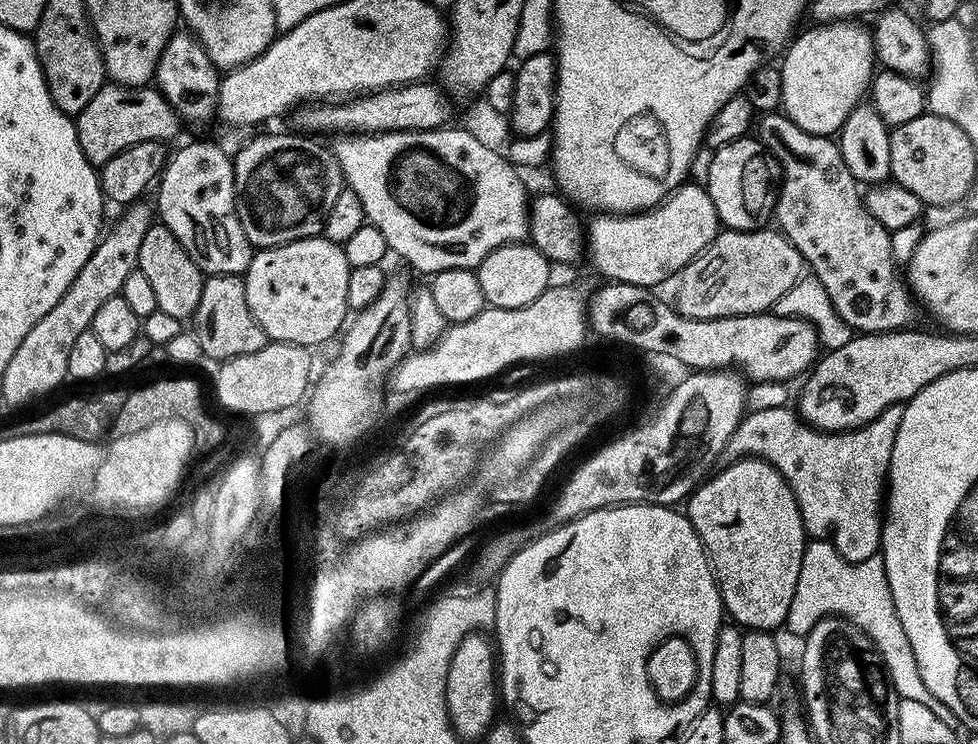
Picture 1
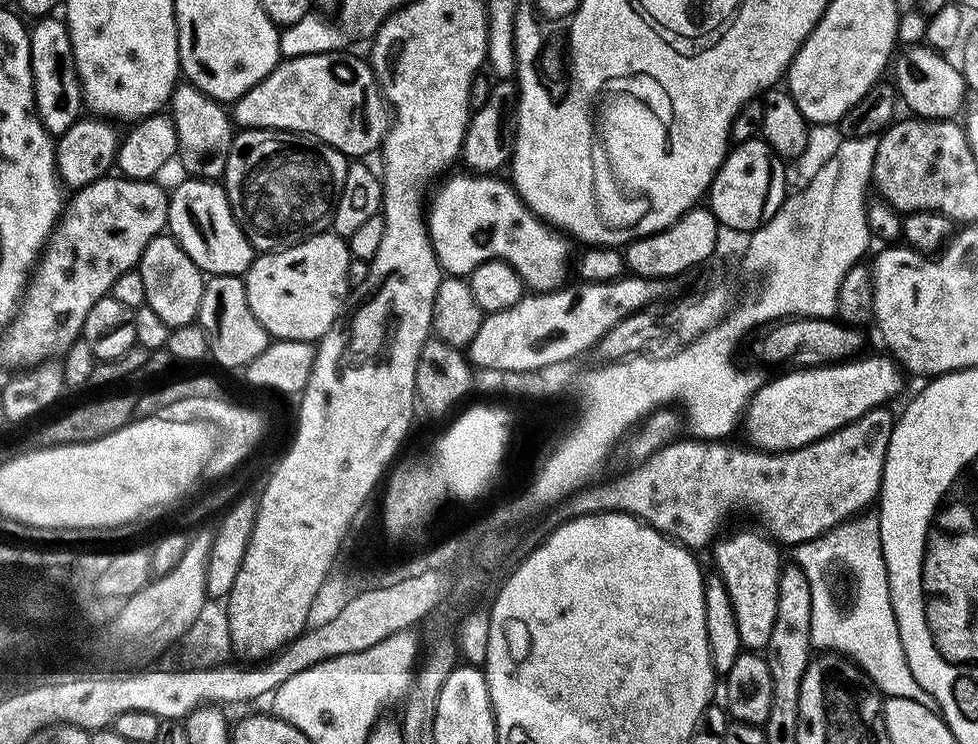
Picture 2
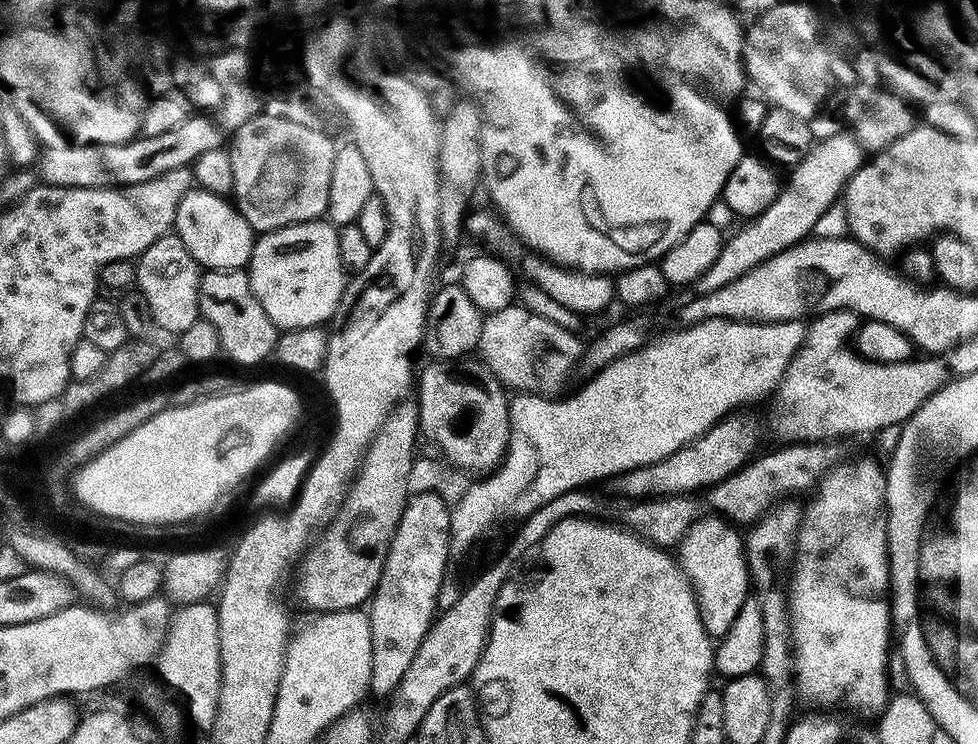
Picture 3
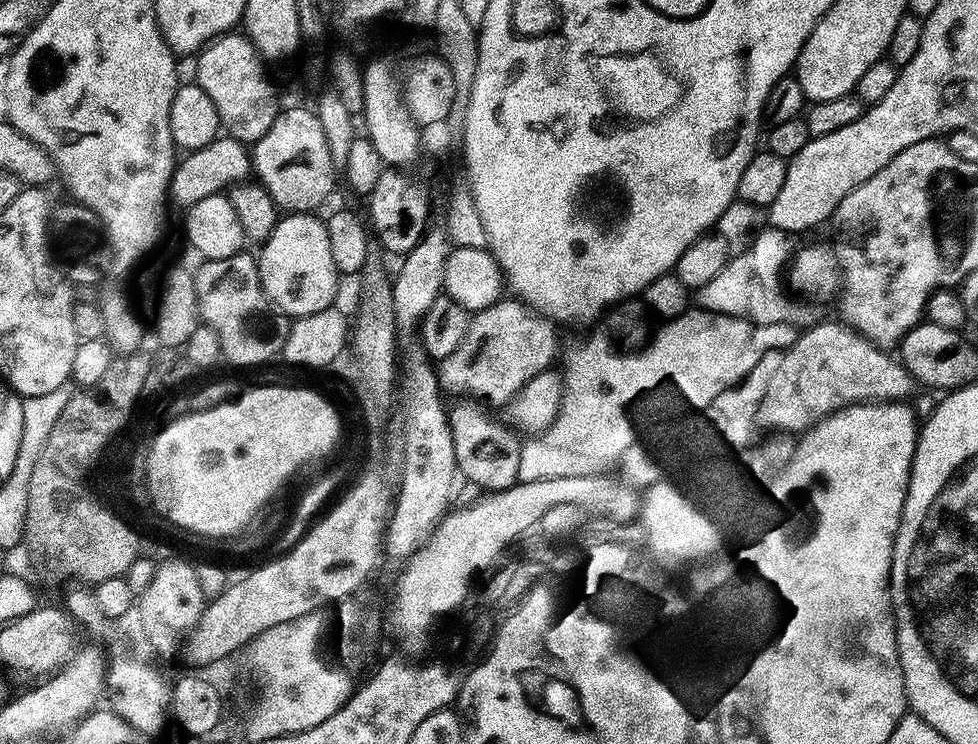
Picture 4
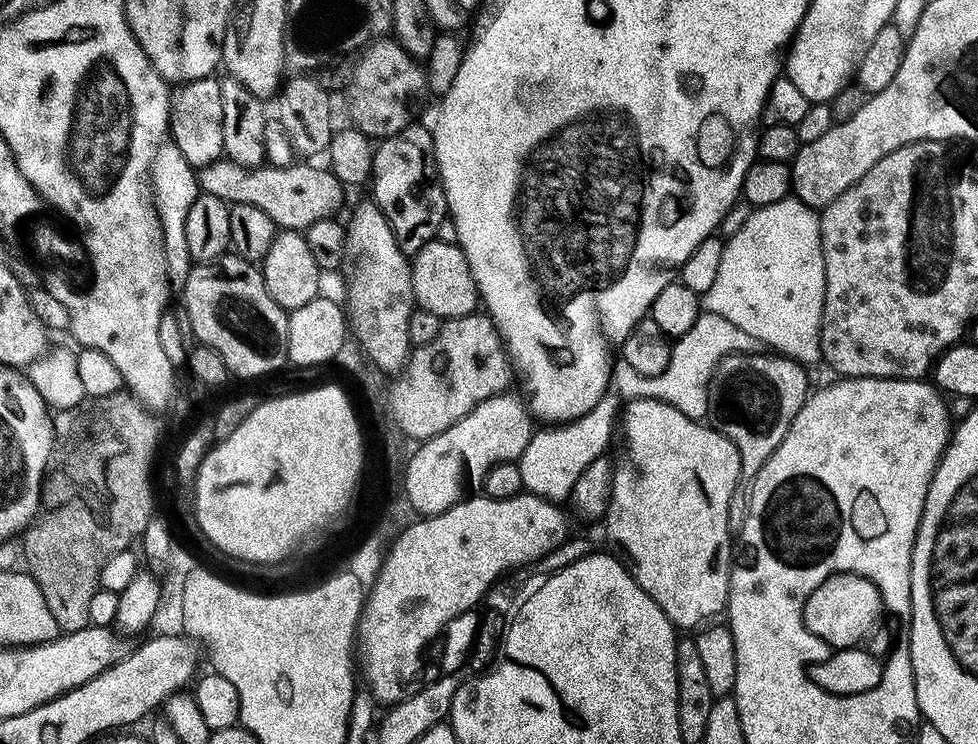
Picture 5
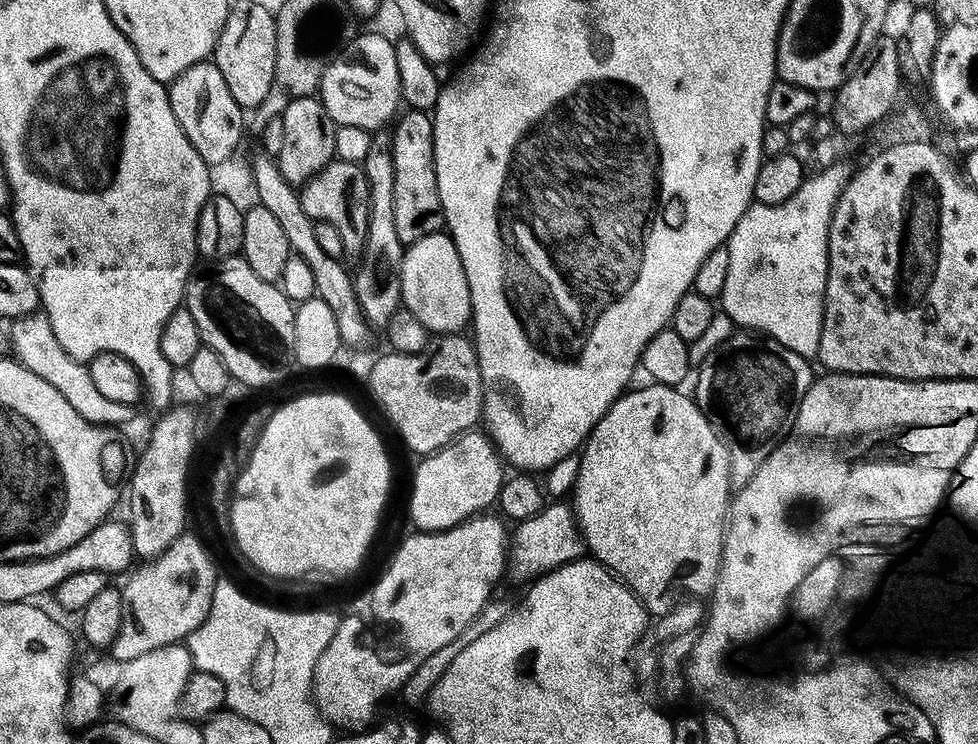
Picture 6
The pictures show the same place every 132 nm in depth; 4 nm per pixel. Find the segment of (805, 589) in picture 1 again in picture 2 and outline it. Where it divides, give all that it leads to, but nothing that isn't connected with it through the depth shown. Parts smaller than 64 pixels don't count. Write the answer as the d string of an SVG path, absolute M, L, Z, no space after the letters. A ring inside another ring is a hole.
M861 514L846 520L810 542L795 545L794 552L794 563L800 567L802 574L806 574L806 582L810 582L810 638L813 649L835 650L851 658L871 680L877 692L885 697L910 698L921 706L936 708L936 699L918 686L918 678L914 678L910 662L906 662L906 650L902 650L901 632L890 598L879 515ZM835 568L845 568L852 579L852 601L848 608L840 609L832 593L832 571Z

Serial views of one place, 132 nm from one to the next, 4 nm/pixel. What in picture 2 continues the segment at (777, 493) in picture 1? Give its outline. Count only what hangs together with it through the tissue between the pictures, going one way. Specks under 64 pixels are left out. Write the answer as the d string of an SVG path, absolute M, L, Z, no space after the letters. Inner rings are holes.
M744 528L741 532L721 535L711 549L716 559L715 575L730 594L730 606L734 606L734 618L738 622L738 638L748 650L767 649L774 620L778 618L778 578L782 567L781 545L763 531Z

